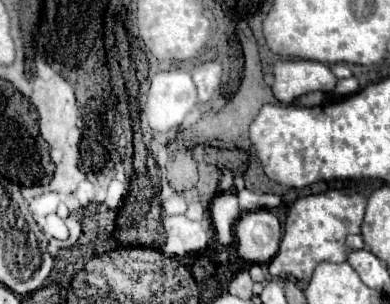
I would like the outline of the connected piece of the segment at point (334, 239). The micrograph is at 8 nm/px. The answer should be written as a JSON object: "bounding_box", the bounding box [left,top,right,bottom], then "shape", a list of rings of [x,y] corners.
{"bounding_box":[268,190,366,281],"shape":[[[328,190],[320,195],[310,195],[298,199],[290,205],[288,219],[284,223],[284,237],[276,257],[268,263],[268,271],[274,277],[294,275],[298,281],[310,281],[312,271],[322,261],[342,263],[346,261],[346,235],[360,233],[360,223],[364,217],[366,196],[360,193],[345,194],[340,190]]]}

